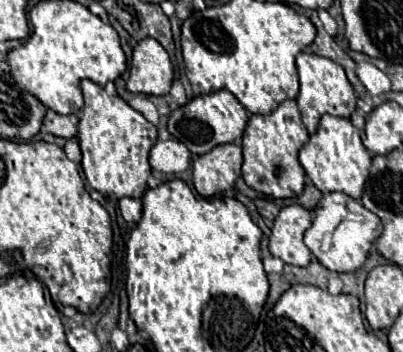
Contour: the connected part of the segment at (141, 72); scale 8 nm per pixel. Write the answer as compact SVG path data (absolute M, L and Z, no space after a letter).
M142 39L132 53L130 79L126 89L142 95L166 95L174 79L174 67L164 47L152 39Z

